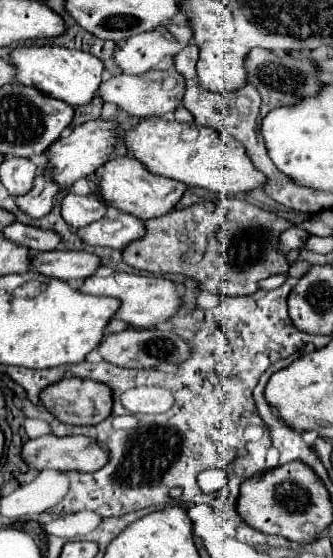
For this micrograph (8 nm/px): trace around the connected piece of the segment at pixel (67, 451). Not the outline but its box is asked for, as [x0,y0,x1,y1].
[22,434,110,472]

